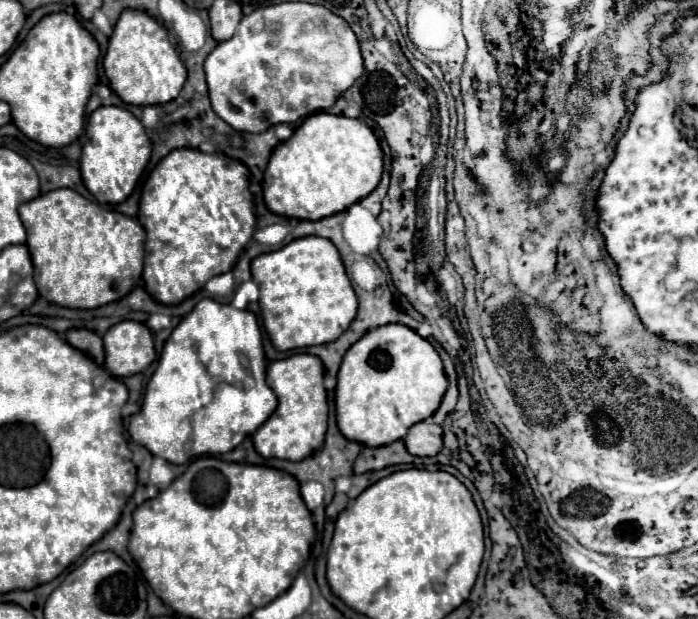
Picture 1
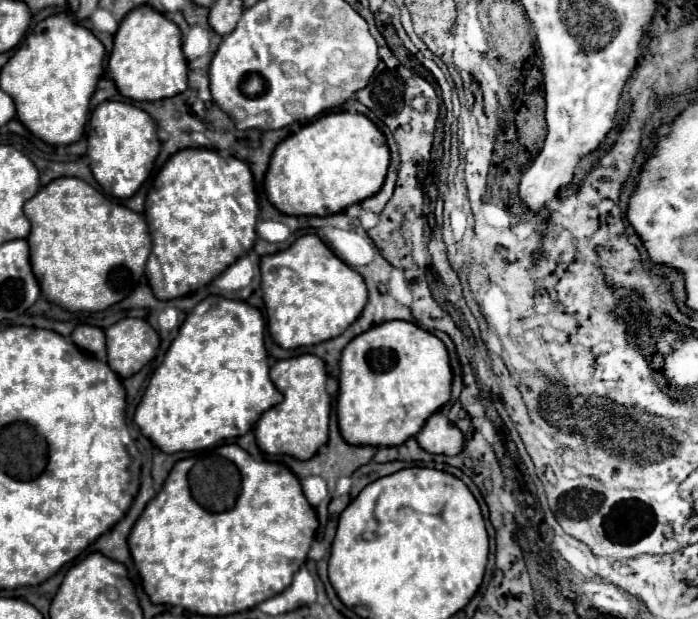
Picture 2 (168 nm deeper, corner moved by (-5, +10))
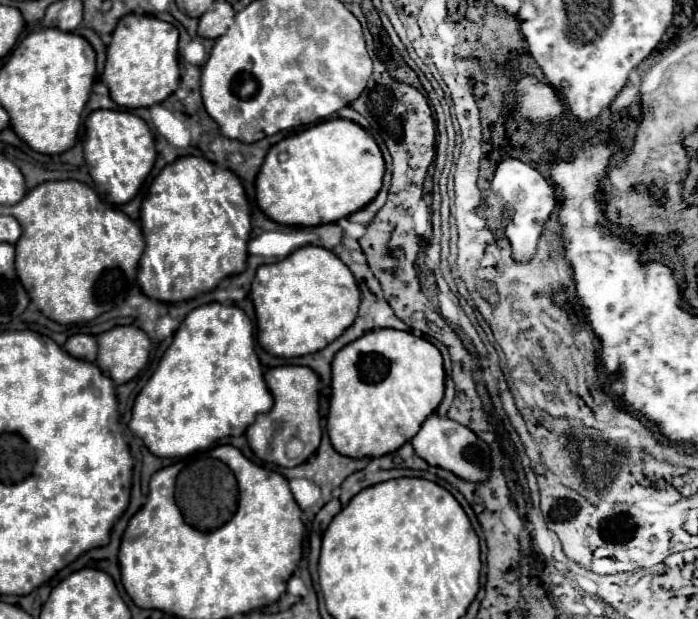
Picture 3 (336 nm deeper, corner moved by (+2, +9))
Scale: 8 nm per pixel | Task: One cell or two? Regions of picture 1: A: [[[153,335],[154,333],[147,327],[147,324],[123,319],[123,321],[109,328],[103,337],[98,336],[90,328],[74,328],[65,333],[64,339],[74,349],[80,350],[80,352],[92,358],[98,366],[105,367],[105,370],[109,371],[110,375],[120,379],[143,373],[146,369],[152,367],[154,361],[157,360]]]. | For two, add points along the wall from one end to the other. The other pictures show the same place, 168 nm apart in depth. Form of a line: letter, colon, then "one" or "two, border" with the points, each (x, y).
A: two, border (103, 337), (102, 346), (105, 366)

